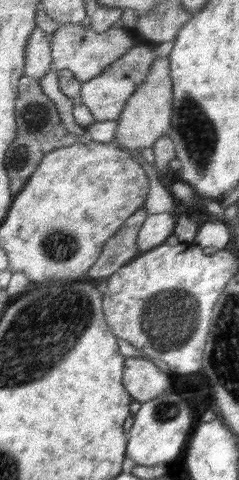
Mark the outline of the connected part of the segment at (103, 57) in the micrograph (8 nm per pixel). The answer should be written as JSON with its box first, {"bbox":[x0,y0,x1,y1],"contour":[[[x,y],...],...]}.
{"bbox":[49,23,135,83],"contour":[[[82,23],[60,24],[60,27],[49,37],[52,59],[51,71],[69,69],[74,77],[82,83],[100,75],[108,65],[112,65],[135,47],[131,31],[115,25],[104,33],[94,33],[89,26],[84,27]]]}

